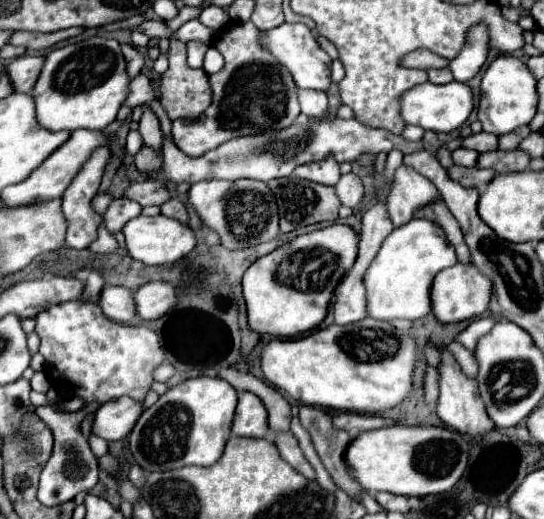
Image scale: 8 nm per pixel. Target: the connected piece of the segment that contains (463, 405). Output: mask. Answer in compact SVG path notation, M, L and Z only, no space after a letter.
M440 348L440 364L438 364L438 374L440 374L440 396L436 402L436 414L438 418L448 426L454 428L462 434L470 434L470 436L482 436L484 432L488 432L494 422L490 422L490 416L486 414L484 402L478 394L478 384L476 380L468 378L466 374L462 374L462 368L458 366L456 358L446 350Z

